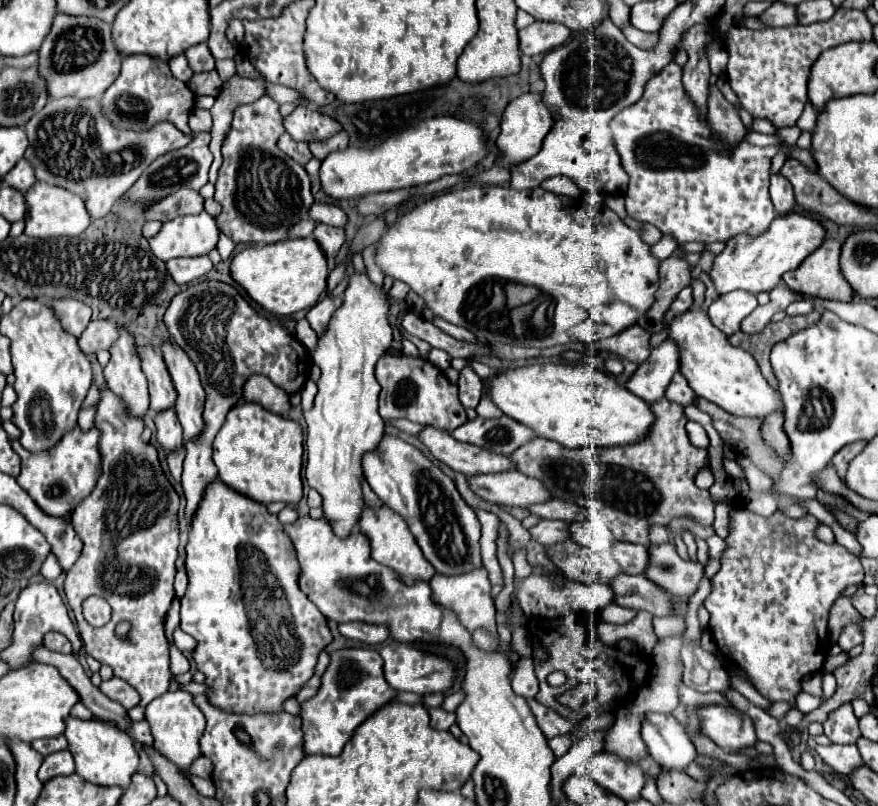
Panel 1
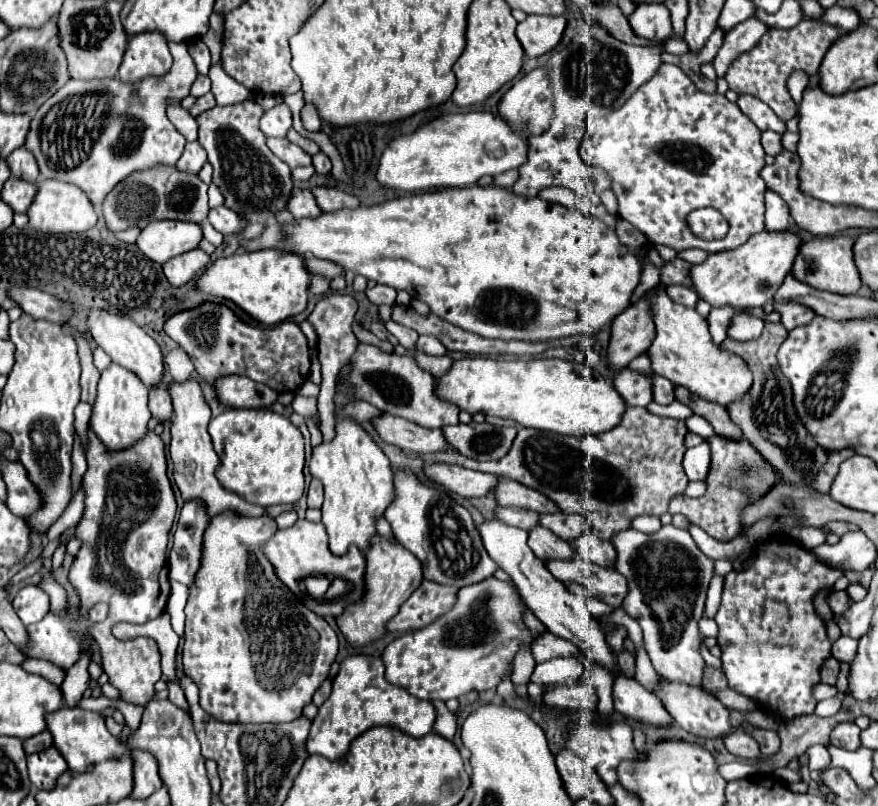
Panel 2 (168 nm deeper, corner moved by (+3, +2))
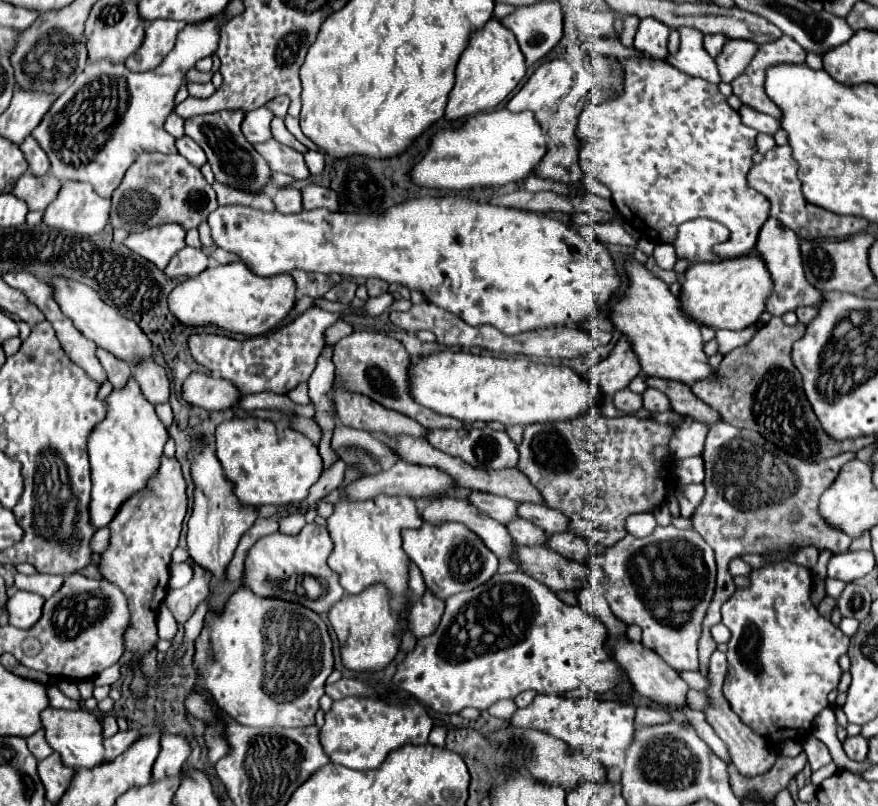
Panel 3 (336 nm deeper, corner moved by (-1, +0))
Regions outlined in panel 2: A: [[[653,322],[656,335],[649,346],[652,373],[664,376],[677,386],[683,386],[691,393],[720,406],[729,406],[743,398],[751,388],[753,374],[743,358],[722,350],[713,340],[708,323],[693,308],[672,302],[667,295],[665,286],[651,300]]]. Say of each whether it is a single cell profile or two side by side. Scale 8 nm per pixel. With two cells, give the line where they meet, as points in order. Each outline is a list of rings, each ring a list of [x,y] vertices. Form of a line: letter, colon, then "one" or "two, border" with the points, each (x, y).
A: one

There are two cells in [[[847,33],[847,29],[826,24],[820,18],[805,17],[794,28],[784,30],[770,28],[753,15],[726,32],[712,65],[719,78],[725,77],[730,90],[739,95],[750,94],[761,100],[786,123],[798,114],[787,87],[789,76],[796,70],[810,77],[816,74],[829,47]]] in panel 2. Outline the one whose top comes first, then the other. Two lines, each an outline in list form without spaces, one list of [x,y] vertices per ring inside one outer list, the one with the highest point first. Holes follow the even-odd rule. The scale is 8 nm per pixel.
[[[755,15],[728,30],[720,50],[712,60],[717,76],[725,77],[733,60],[756,46],[767,30],[770,30],[770,26],[764,25]]]
[[[806,17],[790,30],[770,28],[759,39],[756,46],[733,60],[725,73],[725,80],[730,90],[739,95],[750,94],[761,100],[786,123],[798,114],[798,109],[787,87],[789,76],[796,70],[803,71],[810,77],[816,74],[829,47],[837,38],[847,33],[847,29],[826,24],[820,18]]]

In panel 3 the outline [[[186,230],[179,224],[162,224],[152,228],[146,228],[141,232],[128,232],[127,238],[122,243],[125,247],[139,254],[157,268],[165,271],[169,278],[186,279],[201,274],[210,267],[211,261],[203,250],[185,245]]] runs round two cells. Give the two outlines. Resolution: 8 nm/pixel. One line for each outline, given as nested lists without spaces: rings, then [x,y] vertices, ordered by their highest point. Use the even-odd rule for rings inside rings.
[[[162,224],[141,232],[128,232],[122,244],[164,270],[171,258],[186,246],[185,236],[186,230],[179,224]]]
[[[186,245],[171,258],[164,271],[169,278],[186,279],[201,274],[210,265],[210,258],[203,250]]]

